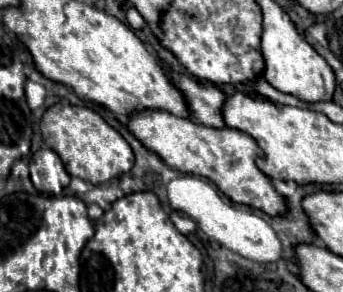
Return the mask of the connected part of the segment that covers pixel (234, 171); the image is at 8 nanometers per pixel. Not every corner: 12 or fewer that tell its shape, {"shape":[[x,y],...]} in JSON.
{"shape":[[168,111],[128,129],[166,165],[208,177],[270,217],[284,197],[256,165],[262,149],[230,127]]}

